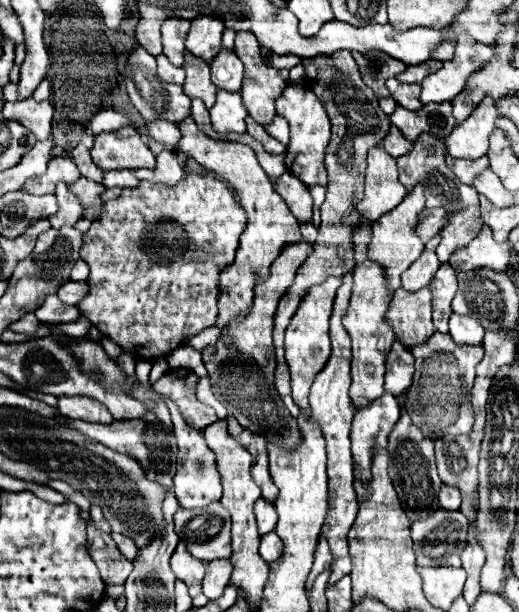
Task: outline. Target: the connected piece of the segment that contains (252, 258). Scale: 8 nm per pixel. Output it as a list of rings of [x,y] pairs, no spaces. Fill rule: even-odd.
[[[190,116],[184,118],[182,122],[178,122],[178,130],[182,134],[180,142],[178,142],[178,150],[192,156],[198,164],[202,164],[206,170],[214,172],[218,178],[228,180],[228,186],[238,194],[236,195],[237,199],[240,200],[242,208],[248,214],[248,224],[246,224],[246,230],[240,236],[236,260],[234,260],[234,264],[230,264],[220,274],[218,320],[216,320],[214,328],[202,330],[200,334],[190,336],[188,342],[186,342],[194,350],[203,350],[207,346],[214,348],[221,330],[232,318],[240,318],[242,314],[248,312],[248,306],[252,304],[252,296],[254,296],[252,288],[256,284],[254,274],[268,274],[268,266],[272,264],[272,260],[276,260],[280,250],[286,244],[300,240],[300,230],[298,230],[298,220],[292,216],[292,212],[286,206],[286,202],[282,200],[282,196],[272,190],[268,176],[260,168],[260,164],[258,164],[258,160],[256,160],[256,156],[254,156],[254,152],[248,144],[214,140],[208,134],[200,132],[196,122]]]

